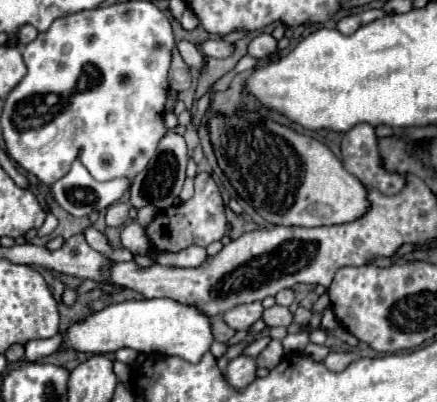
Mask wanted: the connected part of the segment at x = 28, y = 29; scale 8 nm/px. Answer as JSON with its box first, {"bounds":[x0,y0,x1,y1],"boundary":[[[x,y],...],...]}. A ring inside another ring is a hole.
{"bounds":[17,25,37,45],"boundary":[[[23,25],[23,27],[19,27],[19,31],[17,31],[17,41],[19,41],[19,45],[27,45],[27,43],[31,43],[35,37],[37,37],[37,29],[33,27],[33,25]]]}

